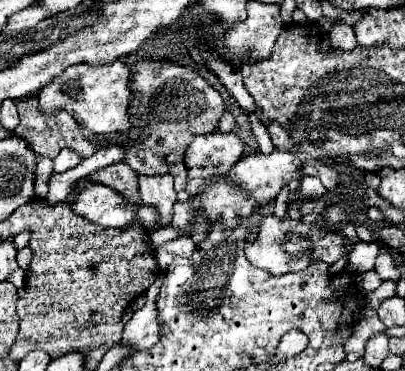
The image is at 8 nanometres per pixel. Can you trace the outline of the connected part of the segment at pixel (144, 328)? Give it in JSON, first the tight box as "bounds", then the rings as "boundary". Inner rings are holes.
{"bounds":[122,273,164,351],"boundary":[[[160,273],[156,277],[156,281],[150,285],[150,289],[146,291],[146,305],[142,309],[138,309],[134,313],[134,317],[124,325],[122,343],[128,345],[132,351],[150,349],[152,345],[156,345],[160,341],[162,325],[160,325],[160,319],[156,313],[156,299],[158,299],[158,291],[162,285],[162,277],[164,277],[164,273]]]}

